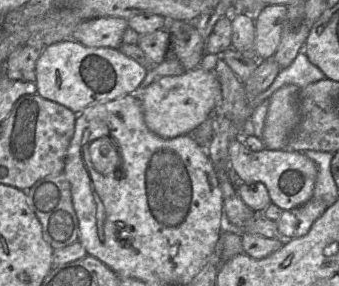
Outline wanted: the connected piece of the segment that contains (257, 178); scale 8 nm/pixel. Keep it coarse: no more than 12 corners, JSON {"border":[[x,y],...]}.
{"border":[[230,142],[239,182],[282,210],[313,198],[317,166],[298,151]]}

